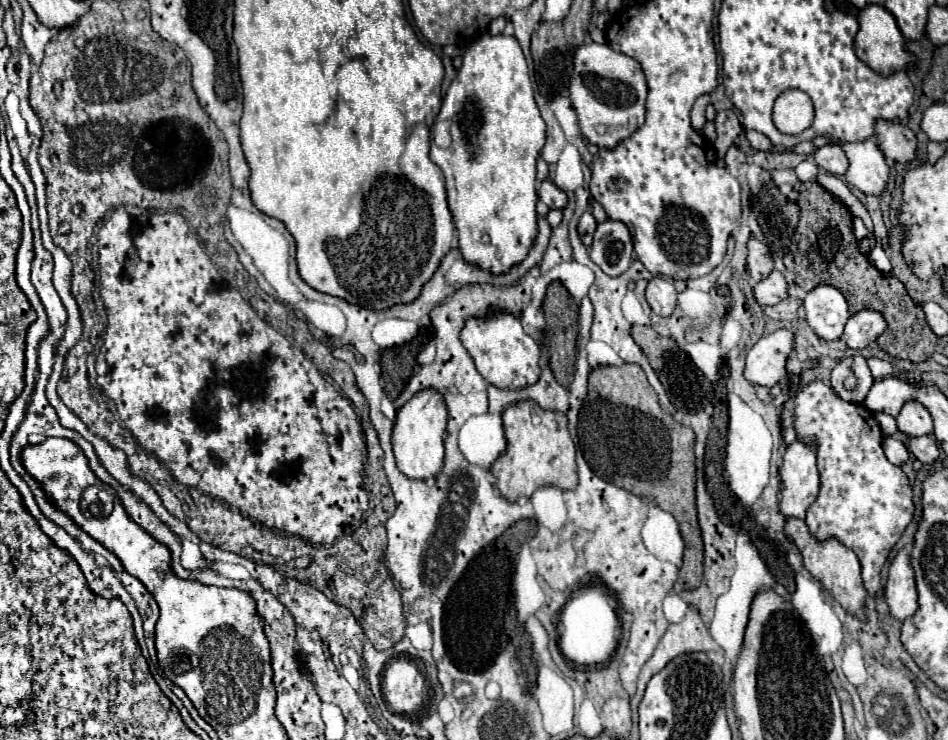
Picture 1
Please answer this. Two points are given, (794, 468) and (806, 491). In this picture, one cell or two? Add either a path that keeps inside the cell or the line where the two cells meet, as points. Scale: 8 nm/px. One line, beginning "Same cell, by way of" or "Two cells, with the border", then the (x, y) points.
Same cell, by way of (796, 482)

